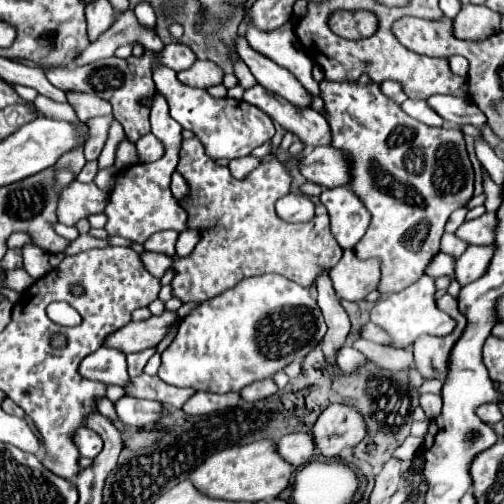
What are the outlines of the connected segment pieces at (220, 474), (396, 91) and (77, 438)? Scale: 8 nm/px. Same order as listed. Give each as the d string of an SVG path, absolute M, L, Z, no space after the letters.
M256 441L250 445L236 445L230 449L222 449L214 455L210 455L198 469L190 473L192 485L214 499L224 499L224 501L268 501L276 499L290 483L290 477L296 469L288 465L278 453L274 443L270 441Z
M384 81L384 83L382 83L382 93L384 93L388 99L394 99L398 105L402 105L402 103L406 101L406 95L404 95L400 83L396 83L396 81Z
M86 427L76 429L74 435L72 435L72 441L74 441L74 445L78 447L78 451L80 451L82 457L94 459L94 457L102 451L102 439L100 439L100 435L94 433L92 429L86 429Z

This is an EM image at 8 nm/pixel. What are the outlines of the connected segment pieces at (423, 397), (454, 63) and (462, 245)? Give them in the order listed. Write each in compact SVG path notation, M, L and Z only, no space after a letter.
M432 393L420 394L419 404L422 405L428 419L434 419L434 417L438 417L442 413L442 397L440 395L432 395Z
M454 55L448 58L449 66L452 72L456 75L467 77L469 70L469 63L466 58L460 55Z
M444 233L444 237L442 237L442 251L450 253L454 257L460 257L466 249L468 249L468 243L462 241L460 237L456 237L456 233Z

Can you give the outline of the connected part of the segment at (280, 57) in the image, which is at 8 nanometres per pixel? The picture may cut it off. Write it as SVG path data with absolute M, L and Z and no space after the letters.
M287 22L270 32L256 31L250 27L246 33L246 41L250 41L248 45L254 51L258 49L260 55L264 53L264 57L294 73L294 77L298 77L298 81L302 81L312 95L320 97L320 87L310 73L314 61L310 61L310 57L304 51L296 51L292 47L292 39L296 39L292 22Z

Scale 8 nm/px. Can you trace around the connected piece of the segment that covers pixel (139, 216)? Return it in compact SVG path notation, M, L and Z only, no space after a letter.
M162 95L154 97L150 110L150 124L151 132L164 144L164 155L154 163L138 163L130 169L120 171L104 211L108 217L106 223L108 235L120 235L136 243L144 243L156 231L174 229L180 233L186 229L186 211L178 205L178 201L170 193L170 177L176 171L180 159L182 125L178 125L170 117L166 99Z

